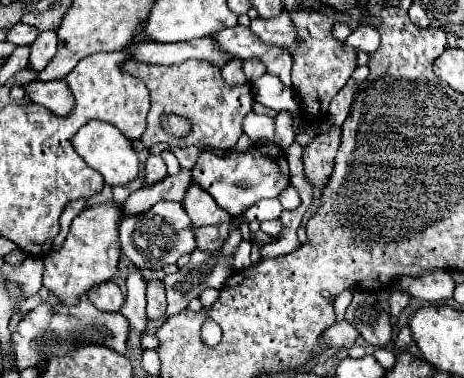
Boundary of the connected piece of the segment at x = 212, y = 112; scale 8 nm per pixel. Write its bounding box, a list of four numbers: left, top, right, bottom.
[122,60,254,150]

